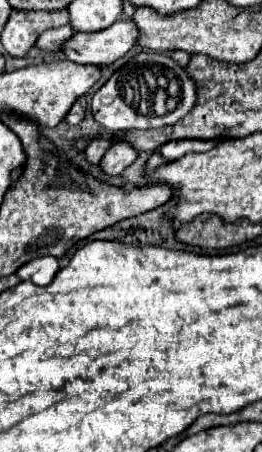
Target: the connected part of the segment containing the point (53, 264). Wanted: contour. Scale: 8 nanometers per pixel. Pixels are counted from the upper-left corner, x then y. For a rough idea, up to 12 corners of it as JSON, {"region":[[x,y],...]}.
{"region":[[58,258],[30,260],[16,274],[36,286],[48,286],[60,270]]}

